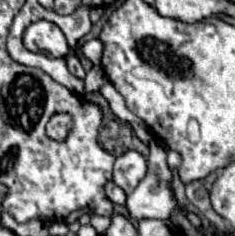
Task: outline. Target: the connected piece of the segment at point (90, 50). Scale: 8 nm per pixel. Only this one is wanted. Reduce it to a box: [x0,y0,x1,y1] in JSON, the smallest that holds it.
[80,39,102,65]

